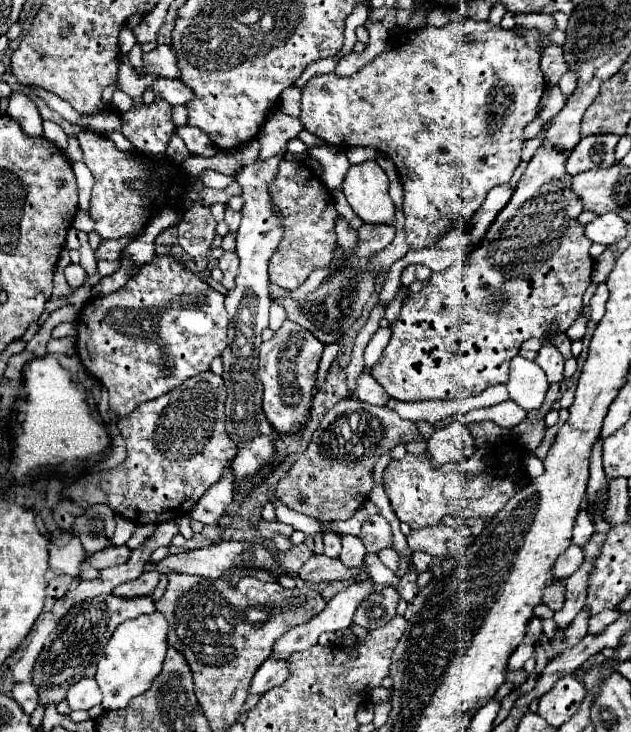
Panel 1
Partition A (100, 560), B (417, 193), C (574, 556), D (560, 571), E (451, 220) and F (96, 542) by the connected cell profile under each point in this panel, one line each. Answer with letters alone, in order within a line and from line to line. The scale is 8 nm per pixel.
A
B E
C D
F

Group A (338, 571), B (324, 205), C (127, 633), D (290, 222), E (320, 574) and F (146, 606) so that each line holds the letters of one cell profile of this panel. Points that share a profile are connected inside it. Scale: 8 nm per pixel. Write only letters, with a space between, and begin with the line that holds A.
A E
B D
C
F

